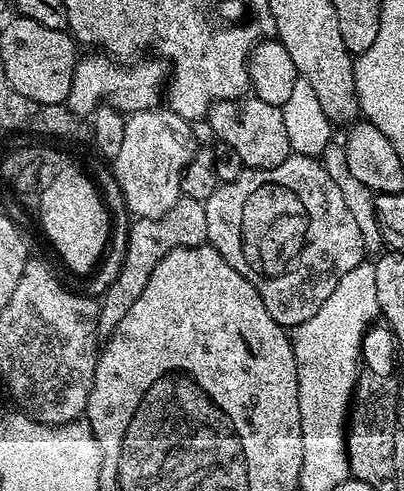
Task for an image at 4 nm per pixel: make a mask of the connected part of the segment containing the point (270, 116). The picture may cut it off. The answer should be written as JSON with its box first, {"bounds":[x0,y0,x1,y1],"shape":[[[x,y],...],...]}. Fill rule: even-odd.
{"bounds":[209,94,292,168],"shape":[[[250,94],[240,100],[216,102],[210,107],[209,120],[211,130],[218,135],[217,139],[232,146],[232,150],[240,154],[246,168],[280,166],[280,162],[292,155],[282,109],[272,106],[272,102],[264,102],[256,95]]]}

